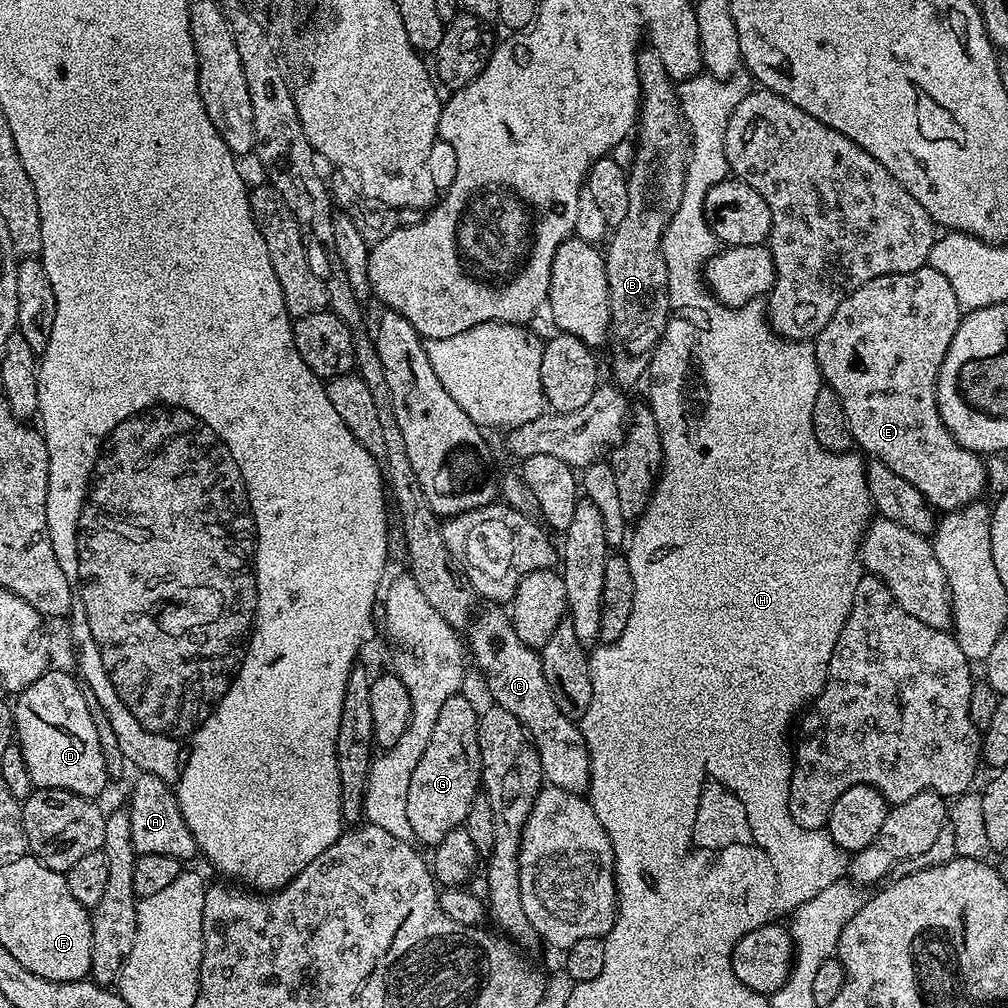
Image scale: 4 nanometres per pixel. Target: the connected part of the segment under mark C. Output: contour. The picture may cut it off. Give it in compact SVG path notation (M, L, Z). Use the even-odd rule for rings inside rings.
M484 606L473 615L467 629L466 644L470 656L476 659L480 672L484 675L484 684L492 695L491 703L502 710L510 710L518 722L528 732L532 744L538 750L544 779L553 788L570 790L581 794L587 793L592 777L590 754L580 733L577 721L566 718L550 694L550 686L544 677L539 651L526 646L514 634L512 617L503 607Z

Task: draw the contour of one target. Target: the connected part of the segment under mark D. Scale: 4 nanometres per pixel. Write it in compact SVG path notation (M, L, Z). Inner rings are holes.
M49 670L34 686L15 697L14 740L21 748L36 788L57 788L79 796L100 798L110 777L102 758L102 746L98 746L98 730L94 730L90 709L82 699L77 677L73 676Z

